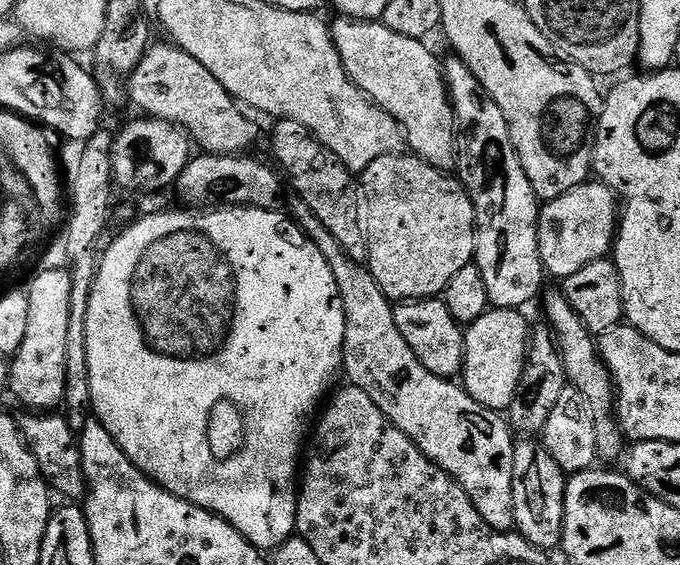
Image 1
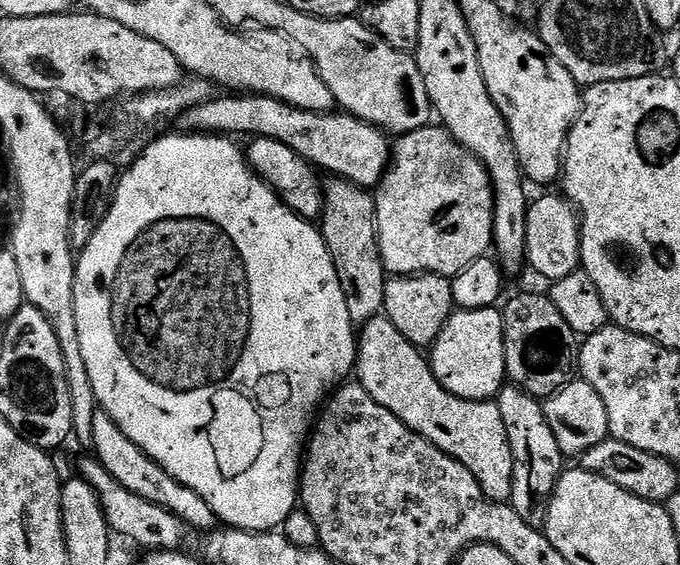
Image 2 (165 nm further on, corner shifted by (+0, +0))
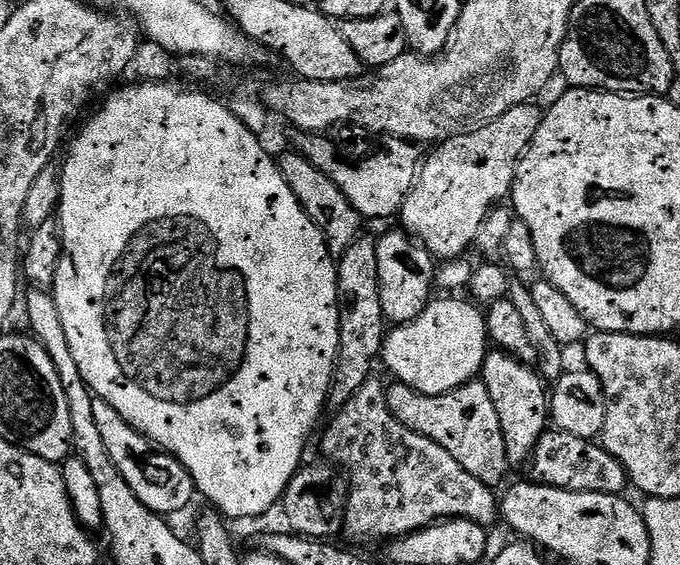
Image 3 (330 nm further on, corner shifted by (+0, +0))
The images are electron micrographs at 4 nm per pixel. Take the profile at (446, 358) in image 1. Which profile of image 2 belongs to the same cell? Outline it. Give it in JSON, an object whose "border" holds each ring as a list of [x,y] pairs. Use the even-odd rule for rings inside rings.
{"border":[[[431,274],[398,276],[389,279],[384,285],[383,315],[394,322],[394,326],[398,326],[402,338],[410,341],[415,348],[431,349],[453,311],[452,281],[449,277]]]}

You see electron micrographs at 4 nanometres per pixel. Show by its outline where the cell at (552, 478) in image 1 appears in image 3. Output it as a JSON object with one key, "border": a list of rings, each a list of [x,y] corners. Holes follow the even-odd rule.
{"border":[[[492,350],[484,358],[479,379],[484,381],[490,402],[494,402],[494,410],[498,410],[498,422],[502,422],[509,465],[516,466],[523,460],[525,463],[550,424],[550,392],[544,377],[531,363],[521,360],[519,356],[507,350]]]}

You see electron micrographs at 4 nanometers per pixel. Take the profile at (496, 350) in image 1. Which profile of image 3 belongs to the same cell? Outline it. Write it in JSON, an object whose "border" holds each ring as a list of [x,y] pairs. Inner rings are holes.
{"border":[[[433,299],[414,318],[405,324],[397,324],[385,335],[382,347],[382,364],[396,375],[399,383],[406,385],[421,396],[445,396],[461,385],[475,380],[480,375],[480,368],[484,365],[484,358],[490,351],[490,337],[488,325],[483,311],[475,308],[475,303],[467,304],[464,300],[436,300]]]}

